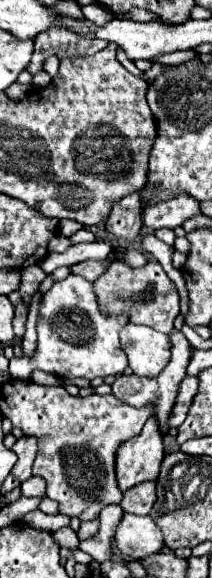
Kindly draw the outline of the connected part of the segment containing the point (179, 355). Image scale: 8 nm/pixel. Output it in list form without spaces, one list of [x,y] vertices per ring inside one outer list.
[[[172,330],[170,340],[172,340],[172,358],[170,358],[168,366],[156,378],[140,378],[136,374],[130,374],[130,376],[122,374],[122,376],[116,376],[116,380],[112,384],[112,394],[118,400],[124,400],[126,404],[132,404],[132,406],[154,404],[156,406],[156,418],[158,418],[160,430],[164,434],[168,432],[168,424],[166,424],[168,422],[168,410],[172,410],[172,402],[176,398],[176,390],[178,390],[182,378],[186,376],[186,368],[188,368],[188,360],[190,360],[190,344],[184,338],[184,334],[180,330]]]

